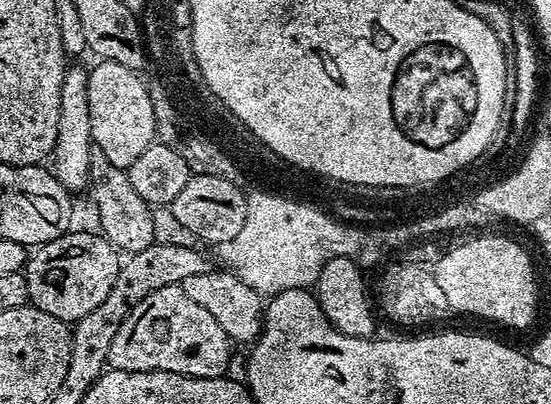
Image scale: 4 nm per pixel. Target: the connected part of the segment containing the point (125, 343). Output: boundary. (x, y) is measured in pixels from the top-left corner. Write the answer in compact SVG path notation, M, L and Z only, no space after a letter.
M179 284L162 286L162 290L154 290L138 306L130 310L130 314L118 326L118 334L114 334L114 342L110 342L110 354L107 367L118 372L173 372L179 376L193 376L203 380L215 380L223 377L228 368L228 347L230 341L226 330L218 326L218 322L198 302L192 301Z

